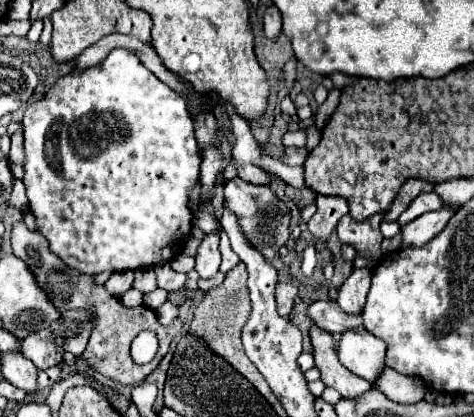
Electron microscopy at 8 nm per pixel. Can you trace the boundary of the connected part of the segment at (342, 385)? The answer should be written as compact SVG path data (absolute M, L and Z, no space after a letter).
M316 325L310 329L312 345L314 345L314 359L316 367L322 373L322 381L326 387L336 389L344 399L360 399L364 393L368 393L374 385L370 381L364 381L350 373L346 367L340 365L334 349L334 337Z

